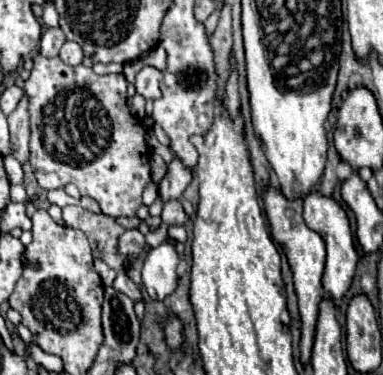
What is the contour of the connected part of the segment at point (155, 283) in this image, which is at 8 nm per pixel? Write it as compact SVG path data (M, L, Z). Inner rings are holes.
M169 242L149 248L143 264L143 286L153 300L165 300L177 290L179 260L175 246Z

